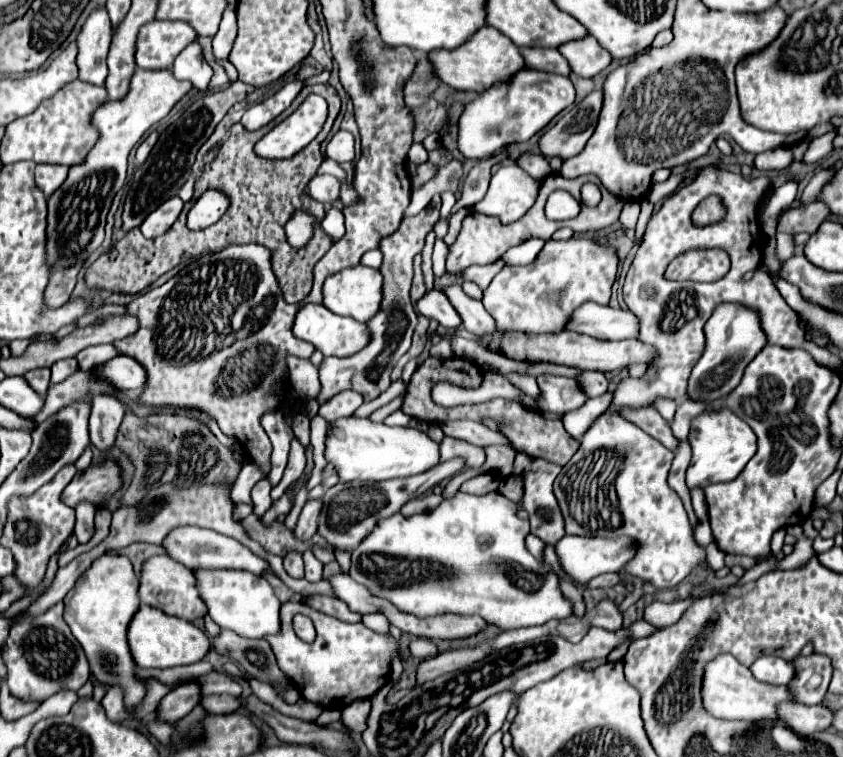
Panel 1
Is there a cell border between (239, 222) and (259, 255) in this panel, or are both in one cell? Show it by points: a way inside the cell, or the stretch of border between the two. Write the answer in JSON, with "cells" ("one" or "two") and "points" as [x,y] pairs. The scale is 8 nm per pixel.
{"cells":"two","points":[[197,257],[220,252],[223,248],[232,245],[262,244],[272,252],[273,272],[279,281],[284,299],[288,302]]}

